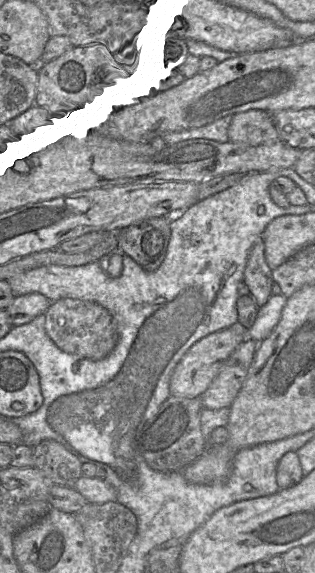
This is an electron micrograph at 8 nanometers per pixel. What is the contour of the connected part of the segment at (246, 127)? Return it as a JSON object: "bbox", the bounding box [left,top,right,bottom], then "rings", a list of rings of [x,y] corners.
{"bbox":[228,109,279,146],"rings":[[[253,109],[232,116],[228,137],[230,142],[257,146],[279,140],[279,133],[270,113]]]}

